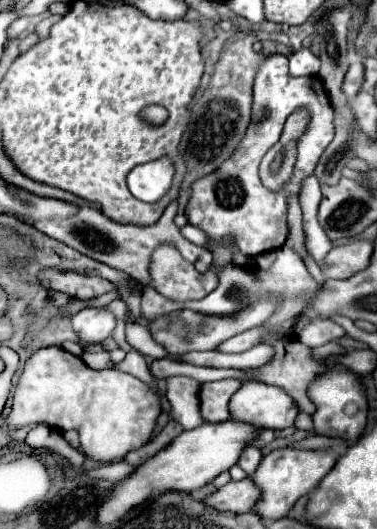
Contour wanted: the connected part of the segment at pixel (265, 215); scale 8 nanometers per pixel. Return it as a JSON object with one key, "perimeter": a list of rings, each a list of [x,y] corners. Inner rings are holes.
{"perimeter":[[[281,53],[269,55],[255,75],[253,83],[253,105],[251,105],[251,121],[249,127],[239,141],[233,155],[223,161],[213,173],[197,179],[191,189],[191,199],[187,203],[187,219],[189,223],[197,225],[205,233],[209,233],[211,241],[217,241],[225,235],[235,237],[237,247],[245,255],[259,255],[271,249],[279,249],[285,243],[285,227],[287,227],[287,195],[299,193],[301,181],[313,173],[319,155],[331,143],[335,135],[333,125],[333,109],[329,105],[329,97],[323,87],[319,87],[319,97],[313,89],[313,77],[293,77],[289,75],[287,57]],[[295,109],[307,109],[309,123],[303,135],[297,139],[297,161],[295,173],[289,183],[279,189],[267,189],[259,179],[259,163],[263,155],[277,143],[281,137],[283,123]],[[203,211],[203,213],[201,213]]]}

